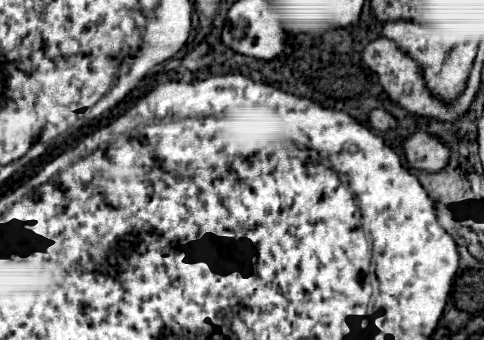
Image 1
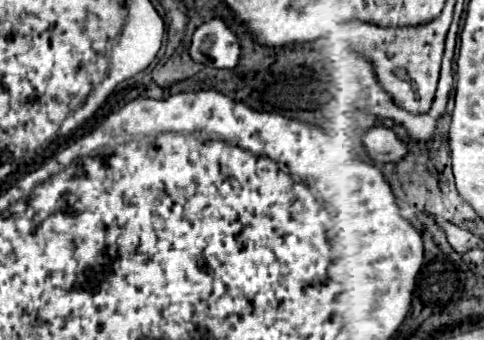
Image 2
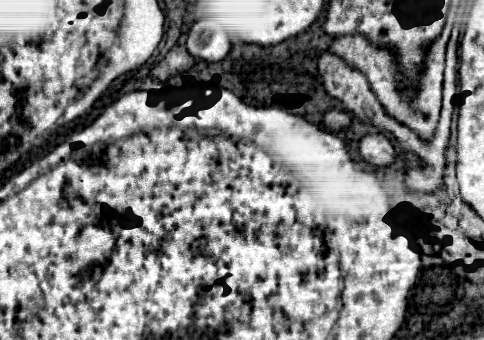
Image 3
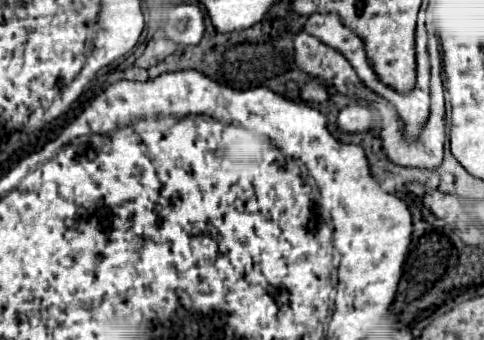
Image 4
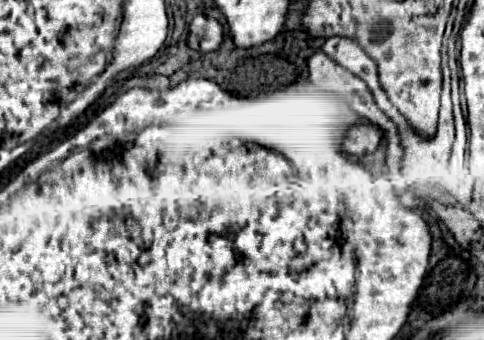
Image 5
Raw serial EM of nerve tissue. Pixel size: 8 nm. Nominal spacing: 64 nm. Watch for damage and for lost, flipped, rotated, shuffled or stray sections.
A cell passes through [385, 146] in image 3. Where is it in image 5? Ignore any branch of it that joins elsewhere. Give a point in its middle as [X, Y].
[362, 139]

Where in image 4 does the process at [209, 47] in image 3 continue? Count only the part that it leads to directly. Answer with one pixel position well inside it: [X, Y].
[185, 26]

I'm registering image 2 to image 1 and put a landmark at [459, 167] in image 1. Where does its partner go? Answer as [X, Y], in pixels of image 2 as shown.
[427, 162]

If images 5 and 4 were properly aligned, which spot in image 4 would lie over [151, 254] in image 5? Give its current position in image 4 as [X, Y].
[127, 253]

